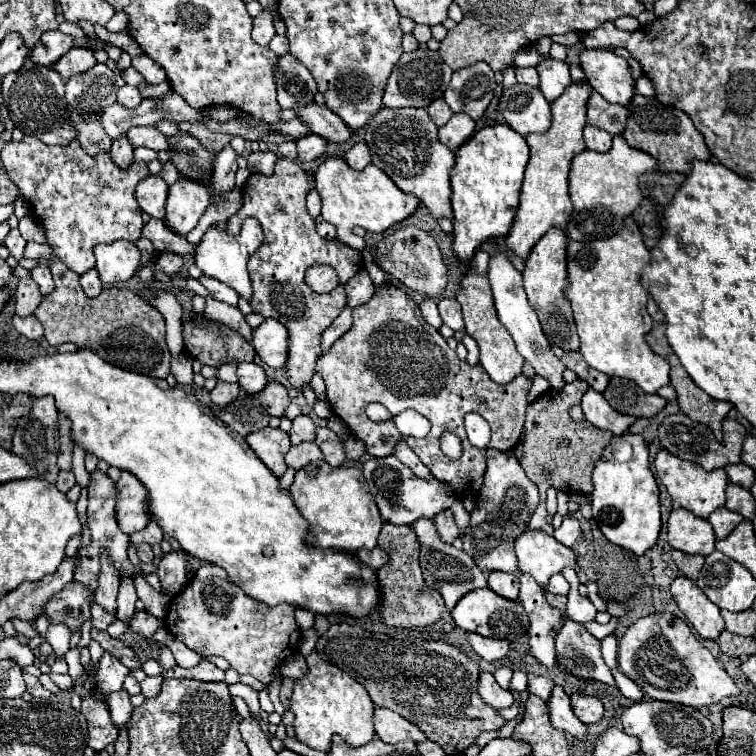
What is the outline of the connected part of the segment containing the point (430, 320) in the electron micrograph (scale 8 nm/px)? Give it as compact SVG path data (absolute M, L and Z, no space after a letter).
M426 297L422 303L420 303L420 311L422 311L422 317L428 325L432 325L434 329L438 329L442 325L442 319L440 319L440 313L438 313L438 305Z

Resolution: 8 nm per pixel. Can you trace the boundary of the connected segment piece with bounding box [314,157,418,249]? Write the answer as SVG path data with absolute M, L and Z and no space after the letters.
M328 157L316 169L314 179L316 191L322 197L322 217L338 229L338 239L354 249L358 249L358 237L352 235L354 225L372 233L382 233L394 223L406 219L418 207L418 199L400 191L384 171L376 169L376 165L356 171L342 157Z

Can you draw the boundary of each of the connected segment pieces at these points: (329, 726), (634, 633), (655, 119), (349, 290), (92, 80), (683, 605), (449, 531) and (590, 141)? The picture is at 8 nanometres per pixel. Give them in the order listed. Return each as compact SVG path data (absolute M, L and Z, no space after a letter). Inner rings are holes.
M312 651L306 657L306 663L308 663L308 673L296 681L290 699L290 711L296 715L294 731L298 741L318 751L328 751L332 747L334 733L354 747L362 747L364 743L370 743L376 737L374 731L376 705L370 701L370 695L364 689L364 685L354 681L342 669L320 659L316 651Z
M652 613L630 625L618 643L618 667L640 685L646 697L658 701L702 707L740 693L722 663L718 663L692 635L688 625L672 613Z
M634 95L634 99L628 105L630 117L624 131L624 139L628 145L642 149L658 159L658 169L662 173L684 173L688 175L692 171L692 161L710 161L712 153L708 153L708 147L704 143L704 137L698 133L698 129L692 125L690 117L674 107L662 105L654 97L642 97Z
M362 267L348 283L346 283L346 295L348 295L348 305L356 307L360 303L366 303L374 295L374 285L366 269Z
M96 63L86 73L80 73L80 75L70 77L66 81L66 95L64 97L68 103L68 111L70 111L70 121L78 133L78 141L80 141L82 149L90 155L110 149L112 141L104 133L104 127L100 125L100 113L104 113L104 107L110 107L116 103L116 93L118 93L116 73L112 69L108 69L104 63Z
M684 575L672 581L670 591L680 611L694 625L698 635L702 639L718 639L718 635L724 631L724 619L720 609L704 595L704 591Z
M446 509L444 513L438 513L434 517L434 523L436 523L437 533L440 535L441 540L446 541L446 543L452 543L460 535L450 509Z
M594 125L584 127L584 141L586 147L592 151L608 151L612 145L612 137L604 133L604 129L596 129Z

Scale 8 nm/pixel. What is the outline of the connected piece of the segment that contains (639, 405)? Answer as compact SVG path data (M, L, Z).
M612 377L602 395L616 411L634 417L654 417L666 405L666 399L660 395L648 395L636 383L622 377Z

